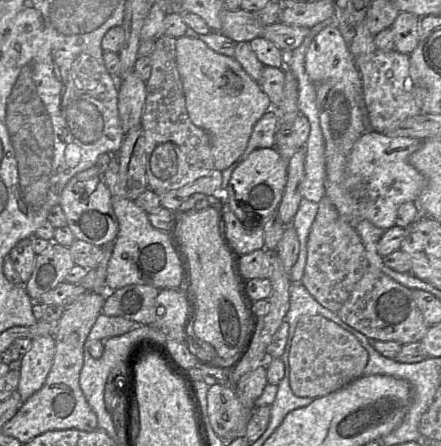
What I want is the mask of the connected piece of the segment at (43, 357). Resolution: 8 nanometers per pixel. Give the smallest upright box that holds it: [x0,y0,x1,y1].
[16,336,55,401]

